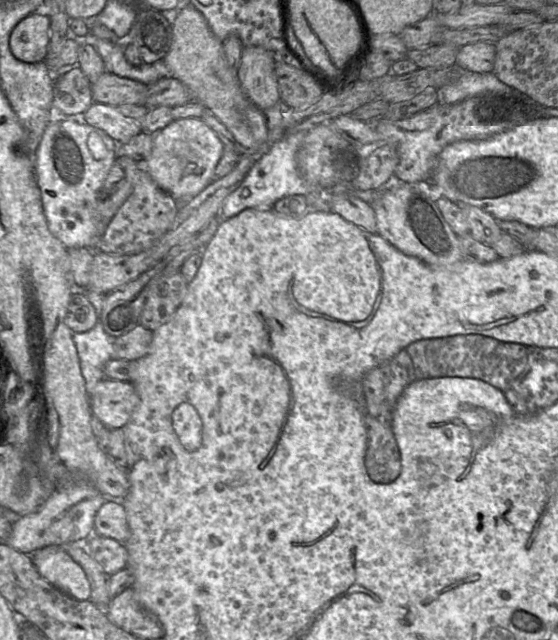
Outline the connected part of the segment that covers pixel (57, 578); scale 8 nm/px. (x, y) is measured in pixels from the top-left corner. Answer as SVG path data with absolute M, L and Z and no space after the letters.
M50 545L31 555L39 574L49 583L76 600L89 600L91 587L83 568L74 561L64 547Z

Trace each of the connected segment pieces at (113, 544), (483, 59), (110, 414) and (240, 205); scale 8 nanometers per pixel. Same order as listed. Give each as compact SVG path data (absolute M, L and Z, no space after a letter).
M93 534L86 542L87 549L107 576L112 576L128 565L128 551L125 544L112 538Z
M480 41L460 47L456 56L456 64L473 72L492 72L495 57L495 43Z
M109 378L100 380L90 396L92 413L110 430L123 428L139 403L131 382Z
M300 131L287 134L273 143L270 149L254 163L240 186L223 201L219 213L220 217L228 219L247 208L273 209L273 205L283 197L308 194L309 184L300 175L296 160L296 154L306 133Z

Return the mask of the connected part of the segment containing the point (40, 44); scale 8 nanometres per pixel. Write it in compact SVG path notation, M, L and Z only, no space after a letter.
M42 9L22 19L12 30L9 46L13 56L26 63L44 61L50 42L50 19Z

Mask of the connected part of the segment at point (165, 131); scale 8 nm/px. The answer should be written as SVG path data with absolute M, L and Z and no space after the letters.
M183 118L173 120L153 135L151 155L141 165L161 189L184 203L198 196L215 179L215 168L223 152L223 143L202 119Z

